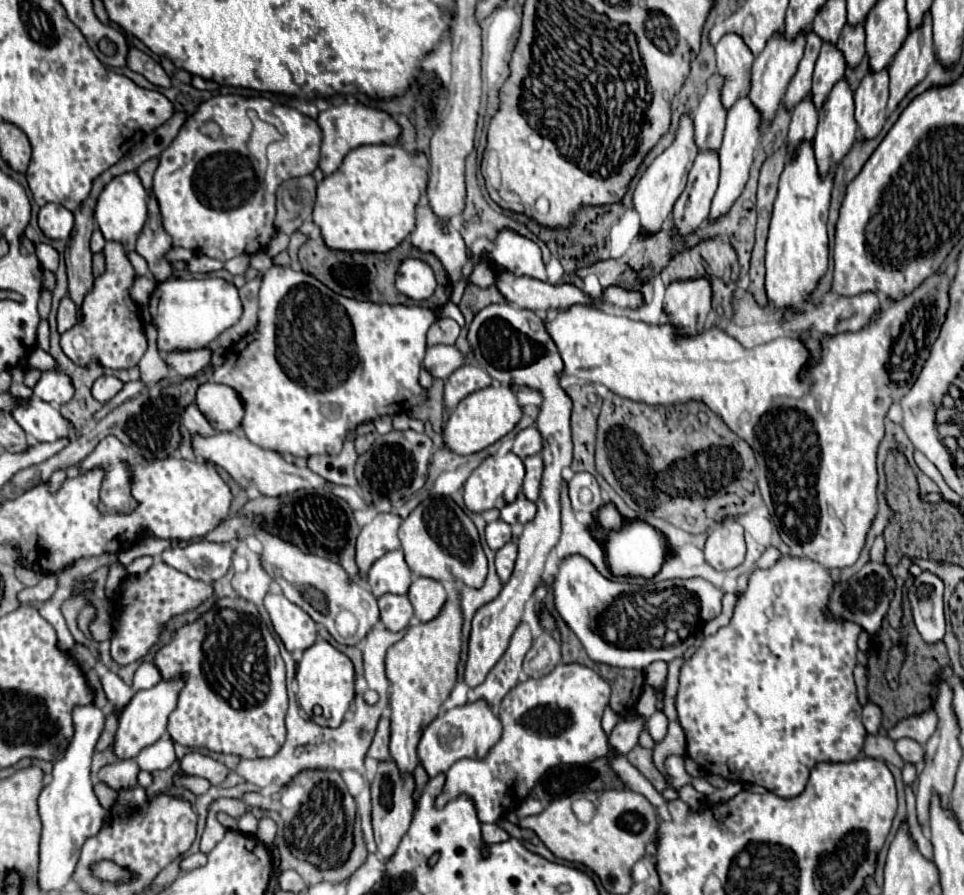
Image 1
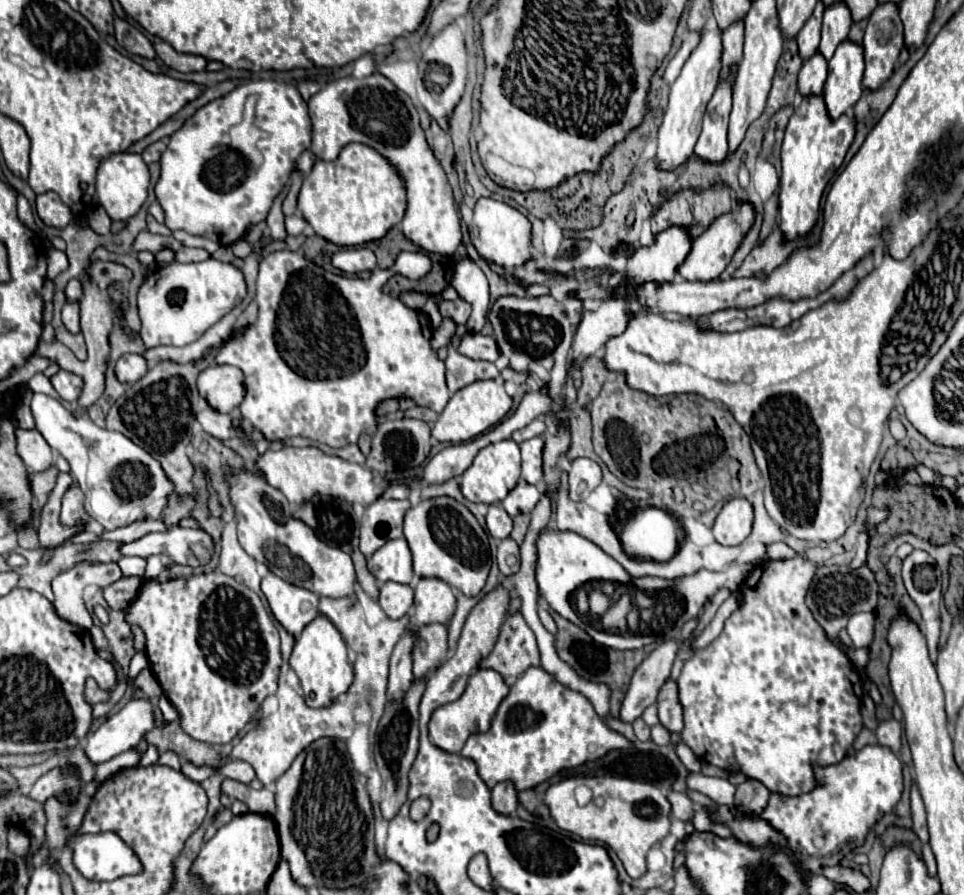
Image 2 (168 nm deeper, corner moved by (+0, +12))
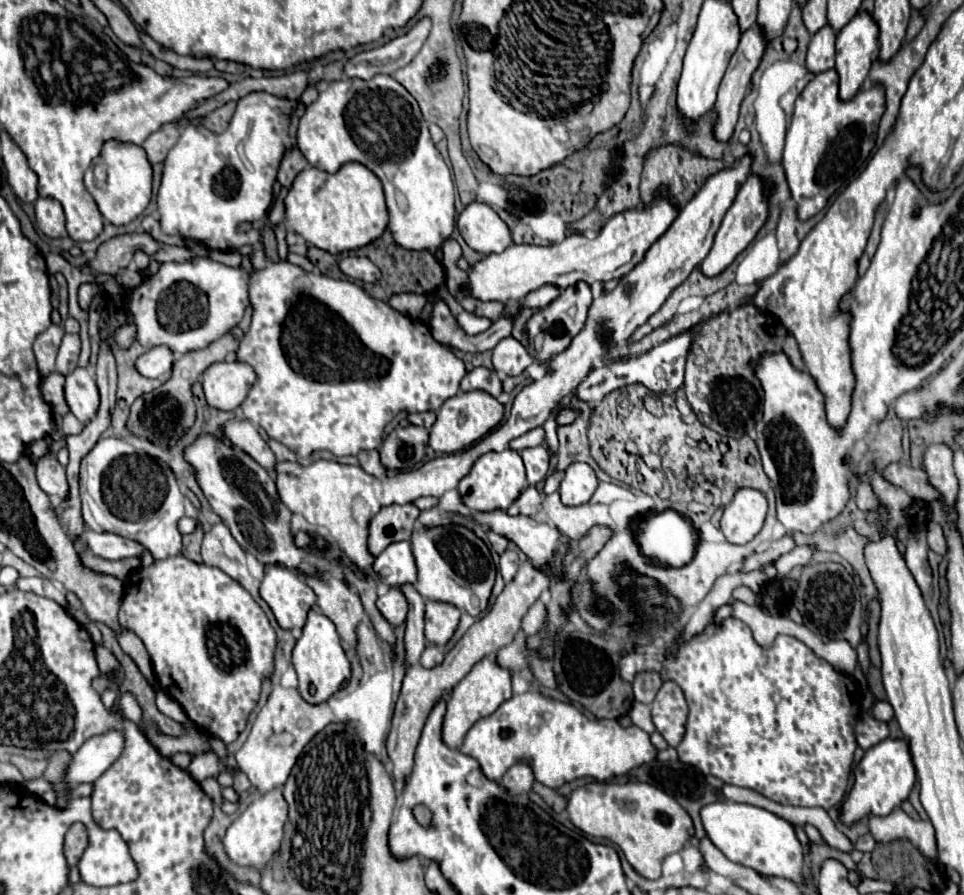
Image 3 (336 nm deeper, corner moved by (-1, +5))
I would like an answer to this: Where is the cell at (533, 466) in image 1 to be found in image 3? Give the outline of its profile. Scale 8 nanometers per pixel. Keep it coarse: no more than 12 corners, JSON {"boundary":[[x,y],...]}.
{"boundary":[[543,446],[521,450],[531,486],[549,470],[549,454]]}

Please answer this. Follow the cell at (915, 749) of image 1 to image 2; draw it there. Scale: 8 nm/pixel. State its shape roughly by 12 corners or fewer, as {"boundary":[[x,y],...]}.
{"boundary":[[882,721],[876,733],[880,745],[900,753],[902,725]]}

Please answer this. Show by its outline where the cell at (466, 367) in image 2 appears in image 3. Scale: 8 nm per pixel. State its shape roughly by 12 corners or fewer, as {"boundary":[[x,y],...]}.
{"boundary":[[473,368],[461,380],[461,390],[501,394],[501,380],[493,370]]}

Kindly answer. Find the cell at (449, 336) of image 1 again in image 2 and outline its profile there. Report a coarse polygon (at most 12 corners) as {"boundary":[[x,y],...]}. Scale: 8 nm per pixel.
{"boundary":[[462,299],[440,303],[442,317],[464,325],[470,305]]}

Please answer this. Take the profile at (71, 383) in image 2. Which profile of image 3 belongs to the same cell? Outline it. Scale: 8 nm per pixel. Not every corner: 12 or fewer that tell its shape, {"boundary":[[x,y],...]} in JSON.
{"boundary":[[87,368],[67,374],[65,398],[81,424],[95,418],[99,390]]}

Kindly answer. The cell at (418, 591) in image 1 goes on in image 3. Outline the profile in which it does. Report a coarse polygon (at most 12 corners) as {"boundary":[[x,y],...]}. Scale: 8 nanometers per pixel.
{"boundary":[[431,600],[425,606],[425,638],[445,646],[461,612]]}

